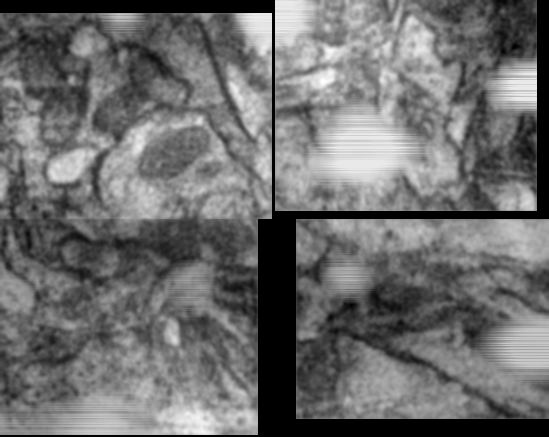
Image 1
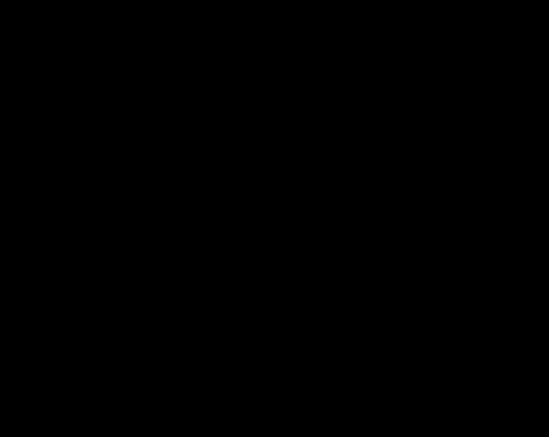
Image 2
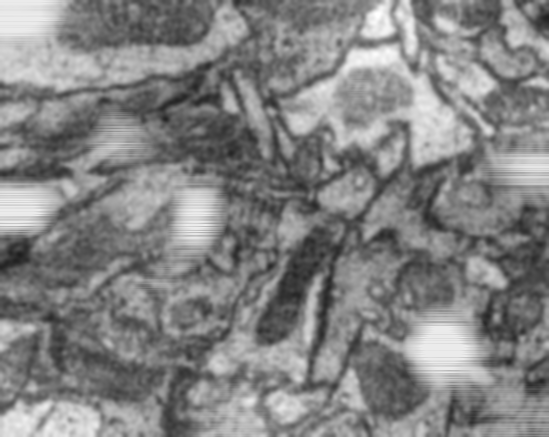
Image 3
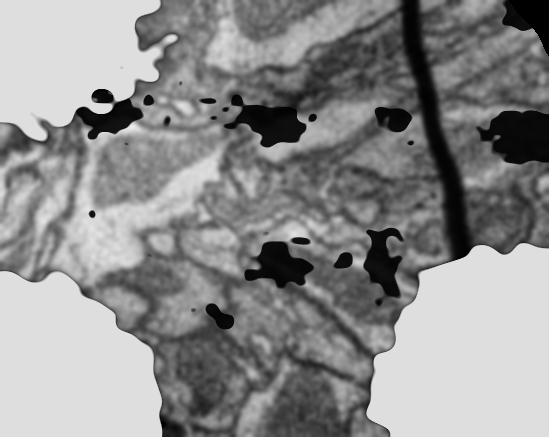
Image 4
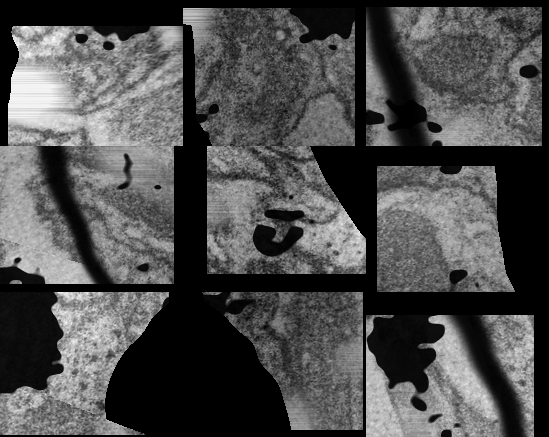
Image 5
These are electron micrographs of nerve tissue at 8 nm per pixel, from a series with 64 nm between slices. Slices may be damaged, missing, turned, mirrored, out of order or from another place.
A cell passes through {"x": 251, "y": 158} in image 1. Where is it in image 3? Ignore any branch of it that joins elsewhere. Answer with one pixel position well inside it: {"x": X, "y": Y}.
{"x": 289, "y": 403}

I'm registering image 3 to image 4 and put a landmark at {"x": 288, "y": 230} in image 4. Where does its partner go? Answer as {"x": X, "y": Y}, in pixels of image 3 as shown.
{"x": 294, "y": 234}

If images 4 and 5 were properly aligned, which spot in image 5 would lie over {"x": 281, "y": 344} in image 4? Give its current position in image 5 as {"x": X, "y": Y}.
{"x": 490, "y": 130}

